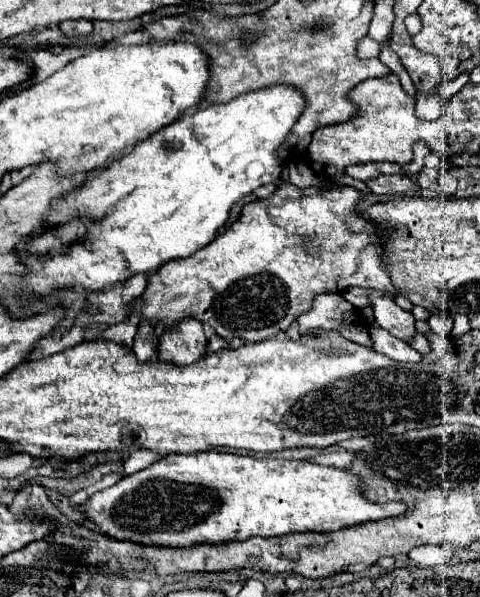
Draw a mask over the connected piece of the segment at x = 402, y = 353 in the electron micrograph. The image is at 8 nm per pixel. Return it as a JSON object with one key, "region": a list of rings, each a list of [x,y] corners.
{"region":[[[371,328],[371,340],[373,340],[373,348],[397,362],[421,362],[421,354],[411,348],[407,342],[391,336],[387,330],[383,328]]]}

